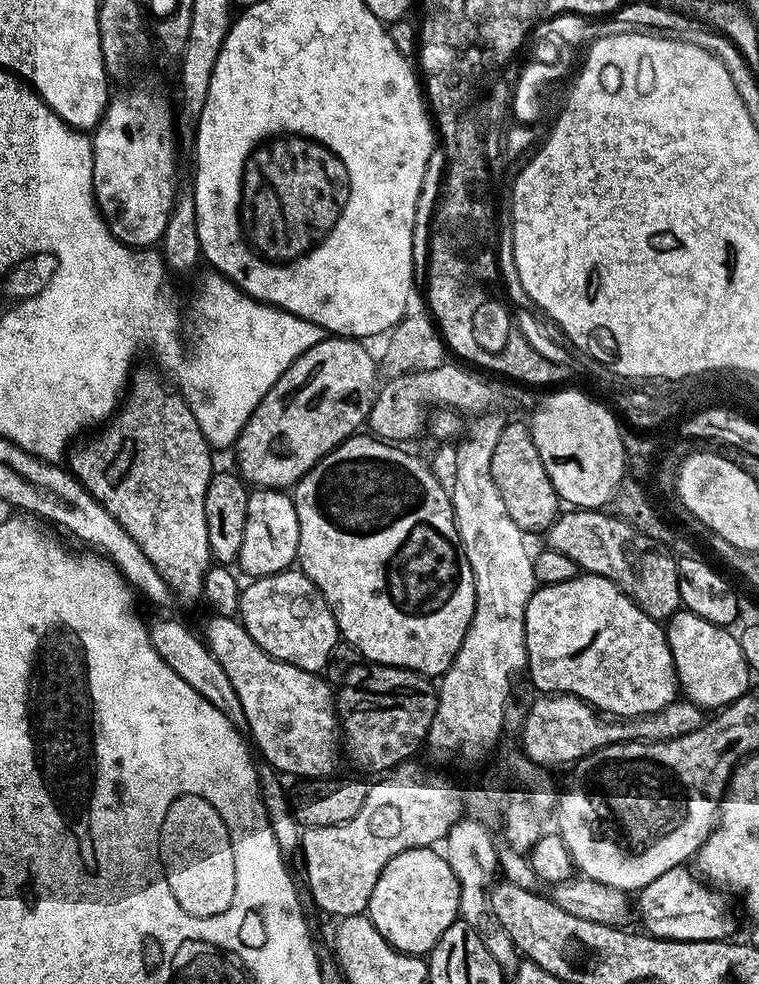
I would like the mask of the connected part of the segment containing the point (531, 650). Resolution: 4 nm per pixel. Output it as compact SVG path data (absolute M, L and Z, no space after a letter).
M577 574L570 582L558 582L537 587L536 593L530 598L524 615L524 629L526 630L526 650L528 651L528 667L526 676L532 679L532 684L540 694L567 694L585 700L593 708L612 718L639 718L649 716L651 712L660 712L671 704L678 696L676 682L676 668L672 664L672 655L668 645L665 629L657 621L652 620L636 603L617 586L613 580L591 574Z

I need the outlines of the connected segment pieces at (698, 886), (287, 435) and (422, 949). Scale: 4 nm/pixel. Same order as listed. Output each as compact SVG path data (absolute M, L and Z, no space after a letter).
M681 866L666 870L666 874L658 874L654 882L639 889L634 908L640 911L643 931L649 936L690 942L728 940L736 928L736 916L727 898L723 891L710 890L709 885L691 867Z
M325 337L300 355L266 392L234 445L239 473L249 485L256 488L291 489L322 457L363 427L376 400L378 381L375 355L372 356L361 344L353 337Z
M411 848L390 858L378 882L374 882L374 894L370 894L366 914L374 922L382 938L386 938L386 942L393 944L399 952L427 954L459 917L460 883L454 870L450 870L447 859L441 853L439 856L432 848Z

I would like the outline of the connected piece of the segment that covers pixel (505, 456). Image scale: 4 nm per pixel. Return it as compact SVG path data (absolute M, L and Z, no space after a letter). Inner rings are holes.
M505 423L502 434L498 438L498 446L494 446L492 477L494 486L498 486L502 494L502 502L506 502L506 510L510 518L514 518L521 532L543 533L556 521L562 508L562 501L546 474L546 466L542 466L542 458L534 446L532 430L527 423Z

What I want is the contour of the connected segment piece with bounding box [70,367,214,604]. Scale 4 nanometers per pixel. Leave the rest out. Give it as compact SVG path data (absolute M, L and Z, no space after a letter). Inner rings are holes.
M149 368L141 372L139 369L135 373L126 399L115 415L97 431L101 432L89 444L71 453L70 471L116 519L118 526L122 526L122 530L126 530L126 534L130 534L130 538L142 546L142 554L154 562L154 570L158 570L158 574L162 574L162 578L166 578L172 587L173 597L192 604L203 597L204 579L214 564L210 534L206 534L206 490L214 475L213 453L187 400L179 391L164 388L165 377Z

